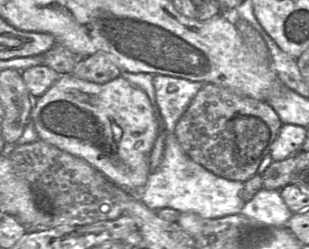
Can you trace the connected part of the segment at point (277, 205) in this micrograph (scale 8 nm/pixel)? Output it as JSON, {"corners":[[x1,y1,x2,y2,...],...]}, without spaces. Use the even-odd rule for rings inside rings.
{"corners":[[262,187,244,204,240,214,266,226,287,227,293,213,285,205,279,191]]}

